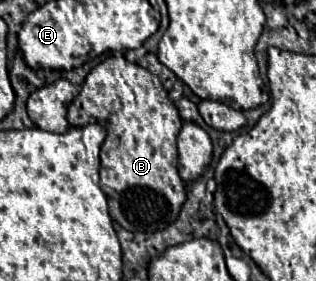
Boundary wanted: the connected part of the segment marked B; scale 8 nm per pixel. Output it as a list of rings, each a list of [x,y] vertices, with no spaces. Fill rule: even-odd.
[[[109,56],[87,74],[79,96],[69,104],[67,120],[71,126],[97,122],[107,130],[101,146],[101,190],[109,202],[109,216],[117,224],[131,232],[157,232],[175,222],[187,198],[185,184],[177,172],[177,134],[183,122],[157,76],[139,64],[127,62],[123,56]]]

